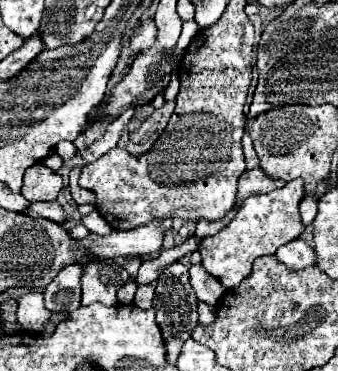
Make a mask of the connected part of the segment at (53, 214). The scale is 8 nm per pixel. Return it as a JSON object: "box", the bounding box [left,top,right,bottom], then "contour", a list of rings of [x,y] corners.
{"box":[27,201,67,225],"contour":[[[45,201],[31,203],[31,207],[27,209],[27,213],[31,217],[43,217],[43,219],[55,221],[59,225],[63,225],[67,221],[67,217],[65,217],[65,213],[63,213],[63,209],[61,209],[61,205],[57,201],[53,201],[53,203],[45,203]]]}

